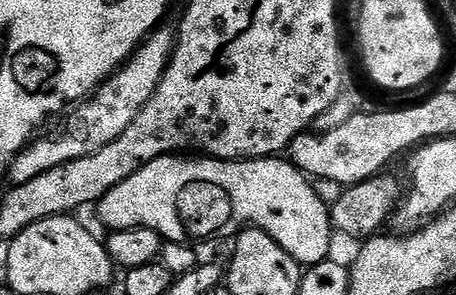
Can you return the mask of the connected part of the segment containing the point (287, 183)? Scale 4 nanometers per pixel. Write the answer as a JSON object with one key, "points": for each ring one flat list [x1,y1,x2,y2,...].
{"points":[[165,156,155,158,146,164,134,176,122,180,106,196,95,203,94,210,100,217,100,222,108,226,109,231,125,230,141,226,160,233,161,239,170,242,187,243,188,238,228,238,240,233,241,230,252,227,264,230,301,267,311,268,329,257,328,249,332,246,334,231,329,203,323,202,318,196,315,185,303,171,284,156,270,158,250,158,247,160,225,160,211,156]]}

